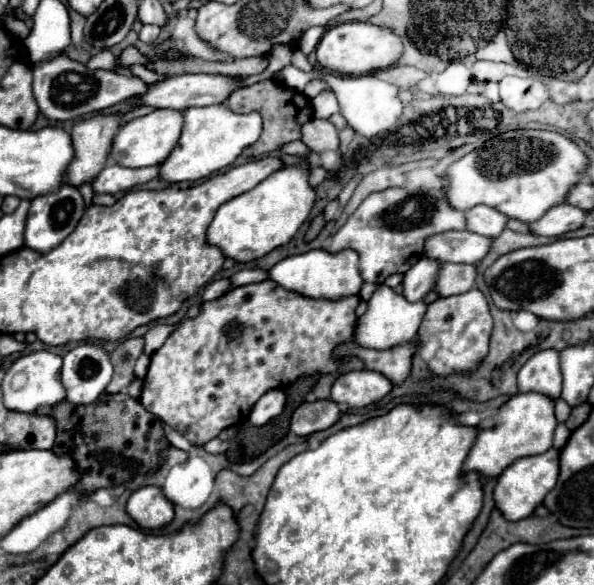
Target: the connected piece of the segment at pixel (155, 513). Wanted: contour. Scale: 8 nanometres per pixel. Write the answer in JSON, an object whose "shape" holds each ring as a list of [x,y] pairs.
{"shape":[[[145,486],[135,490],[127,502],[127,512],[145,530],[165,528],[175,516],[173,504],[157,486]]]}

